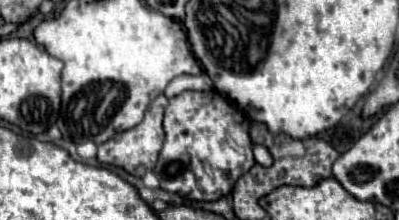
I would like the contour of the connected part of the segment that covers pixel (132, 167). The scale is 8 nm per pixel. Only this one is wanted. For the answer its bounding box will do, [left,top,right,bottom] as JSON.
[98,95,168,177]

